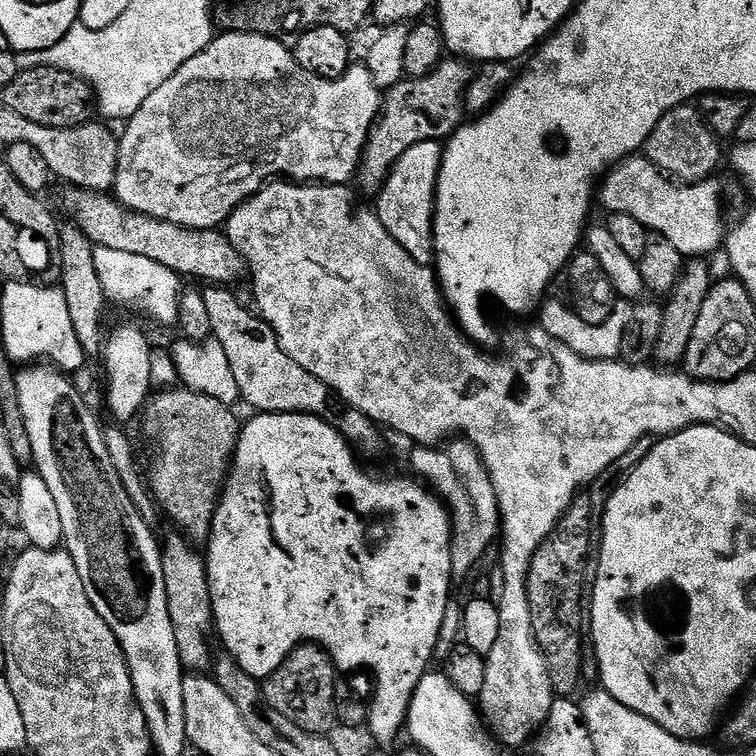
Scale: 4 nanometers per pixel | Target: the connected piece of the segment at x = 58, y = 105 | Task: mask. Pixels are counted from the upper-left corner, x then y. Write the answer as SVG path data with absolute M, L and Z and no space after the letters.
M36 68L19 72L14 82L2 89L2 103L10 106L14 114L22 114L22 118L47 128L77 128L89 123L98 112L92 87L65 68Z

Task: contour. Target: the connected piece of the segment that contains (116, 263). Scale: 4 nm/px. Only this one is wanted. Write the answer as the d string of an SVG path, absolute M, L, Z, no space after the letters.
M95 247L94 266L102 285L105 299L130 306L138 306L162 326L175 327L180 317L181 277L160 262L122 250Z

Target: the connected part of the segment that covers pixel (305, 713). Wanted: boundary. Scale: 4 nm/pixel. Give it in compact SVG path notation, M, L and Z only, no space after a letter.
M299 644L290 655L274 670L274 674L265 676L262 681L264 703L278 710L282 718L290 718L294 726L306 730L315 736L324 736L332 727L337 727L336 706L336 663L328 657L328 651L318 644Z

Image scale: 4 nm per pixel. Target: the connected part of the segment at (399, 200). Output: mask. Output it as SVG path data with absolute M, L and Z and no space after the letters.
M427 140L410 146L402 158L393 166L384 185L375 197L376 217L386 226L386 230L419 264L431 265L436 255L434 221L436 218L436 183L440 181L440 164L444 161L444 148L441 141Z

